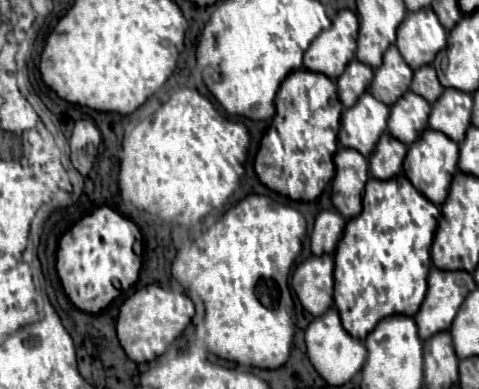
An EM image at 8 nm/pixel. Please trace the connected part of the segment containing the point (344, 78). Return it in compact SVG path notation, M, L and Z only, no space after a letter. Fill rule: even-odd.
M351 60L347 64L345 72L337 78L337 94L345 108L355 104L355 100L369 88L371 76L373 76L371 66L363 64L359 60Z

